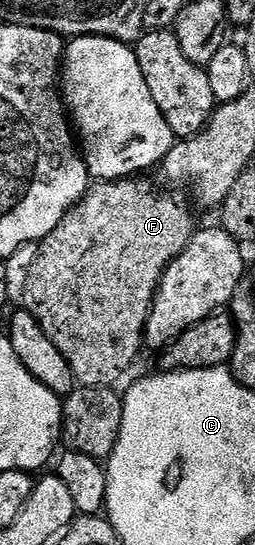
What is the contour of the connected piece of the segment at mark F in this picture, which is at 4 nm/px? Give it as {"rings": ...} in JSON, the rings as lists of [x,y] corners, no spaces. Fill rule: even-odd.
{"rings":[[[125,179],[123,181],[106,181],[93,184],[88,192],[84,194],[84,198],[68,210],[68,214],[62,219],[62,223],[58,223],[58,227],[54,227],[54,231],[50,231],[50,235],[46,235],[44,240],[36,245],[36,258],[30,267],[30,275],[26,279],[26,287],[22,298],[23,308],[36,320],[40,330],[50,339],[50,343],[54,343],[54,347],[64,356],[73,378],[84,387],[111,386],[116,383],[112,381],[118,380],[131,367],[132,360],[140,353],[144,324],[148,321],[148,312],[152,309],[153,298],[156,297],[156,287],[159,285],[161,278],[164,277],[168,264],[178,255],[182,255],[186,243],[190,243],[194,232],[192,215],[188,211],[189,202],[187,200],[184,200],[184,202],[175,197],[175,195],[178,195],[172,191],[152,194],[151,183],[140,180],[144,179]]]}

